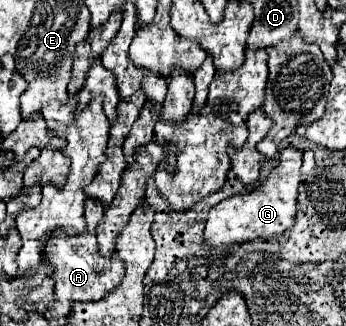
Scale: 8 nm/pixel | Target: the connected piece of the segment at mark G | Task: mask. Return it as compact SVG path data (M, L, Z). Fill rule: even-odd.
M287 147L279 155L279 165L273 169L273 173L267 177L265 183L261 183L255 191L247 195L235 195L231 199L221 201L209 211L207 227L205 227L205 243L209 251L217 257L227 257L229 249L235 245L243 245L249 241L257 239L269 239L269 237L279 237L285 231L289 231L295 225L295 213L297 213L297 187L299 187L299 169L301 169L301 151L295 147Z

